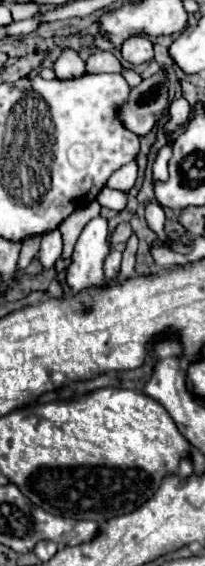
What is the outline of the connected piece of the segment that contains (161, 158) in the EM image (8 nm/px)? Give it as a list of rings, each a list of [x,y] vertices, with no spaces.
[[[162,146],[156,152],[154,164],[152,164],[152,182],[154,184],[168,180],[168,160],[170,160],[170,156],[172,156],[172,148],[170,146]]]

